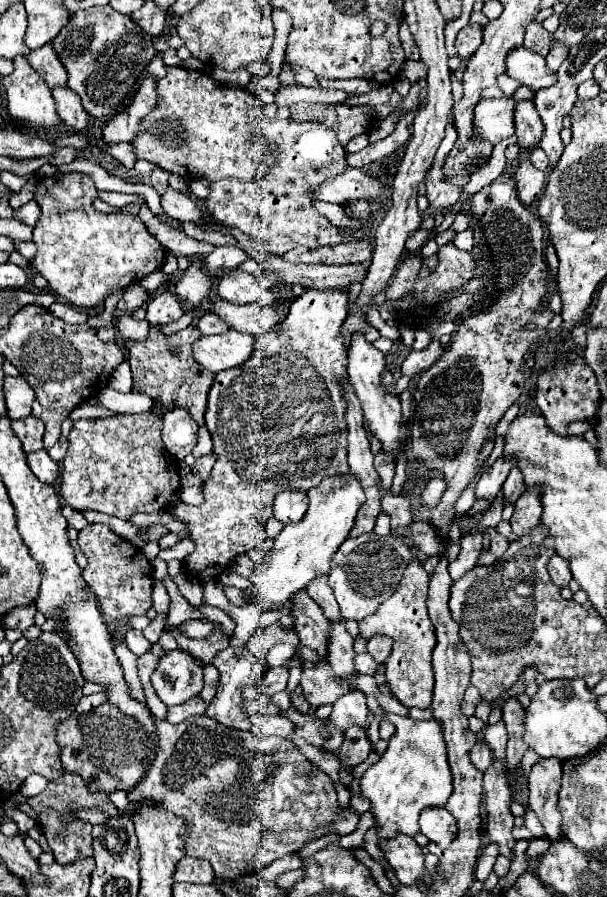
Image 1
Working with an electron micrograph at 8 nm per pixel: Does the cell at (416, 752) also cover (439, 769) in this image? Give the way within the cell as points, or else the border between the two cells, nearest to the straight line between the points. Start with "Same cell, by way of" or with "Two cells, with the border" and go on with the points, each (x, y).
Same cell, by way of (438, 774)

